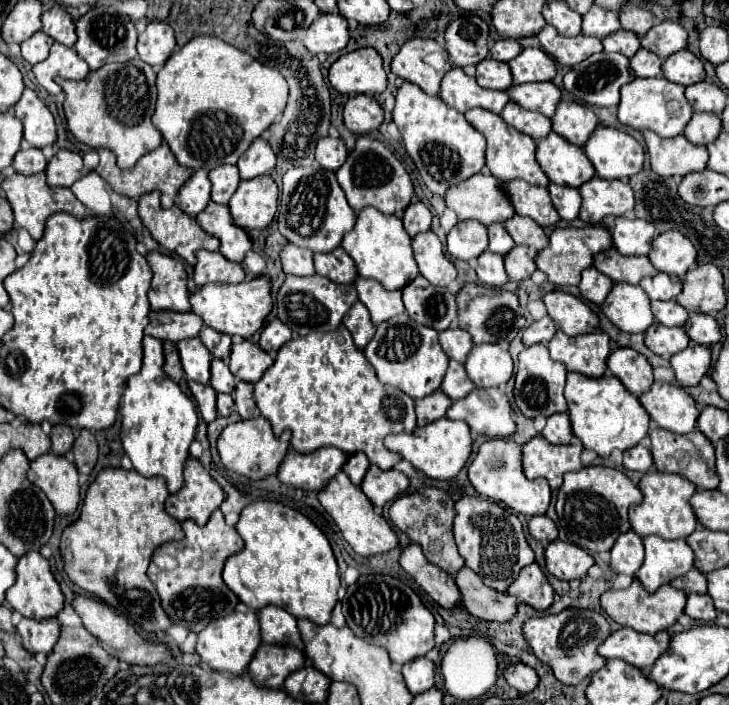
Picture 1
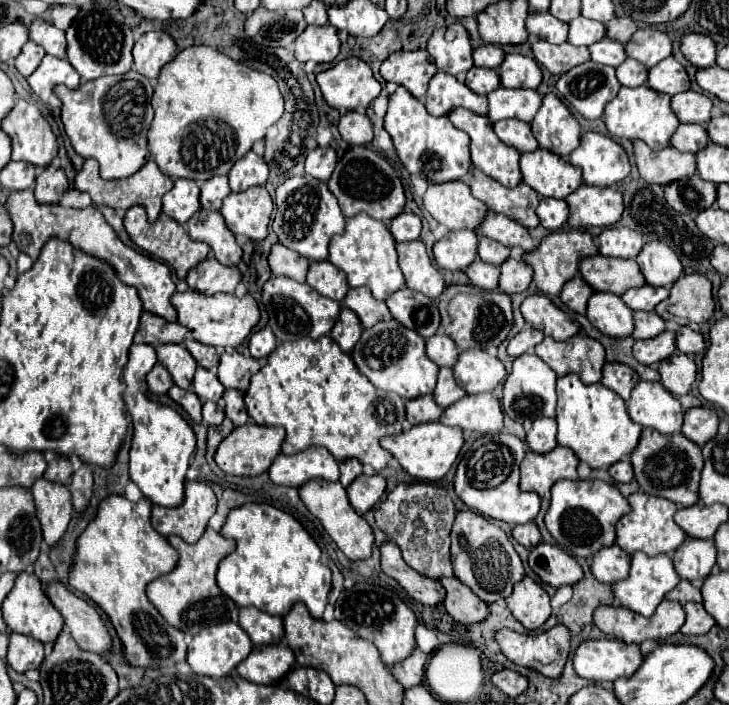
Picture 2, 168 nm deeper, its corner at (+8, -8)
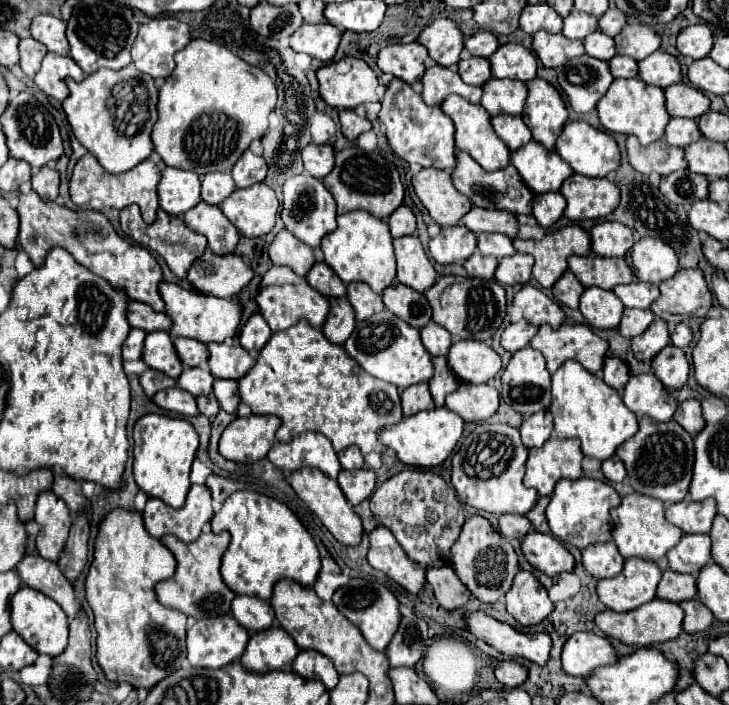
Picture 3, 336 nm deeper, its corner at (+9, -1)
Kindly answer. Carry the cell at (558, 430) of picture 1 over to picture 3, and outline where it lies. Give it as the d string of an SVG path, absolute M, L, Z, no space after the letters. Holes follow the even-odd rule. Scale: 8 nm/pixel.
M538 411L530 417L526 417L520 425L520 435L522 435L522 443L530 449L530 447L540 447L554 429L554 421L552 421L552 413L550 411Z

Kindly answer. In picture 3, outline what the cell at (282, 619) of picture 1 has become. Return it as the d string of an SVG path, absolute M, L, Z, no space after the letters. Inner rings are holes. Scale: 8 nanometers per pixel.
M236 595L236 599L232 601L232 613L236 621L250 633L270 629L276 621L272 605L268 601L250 595Z

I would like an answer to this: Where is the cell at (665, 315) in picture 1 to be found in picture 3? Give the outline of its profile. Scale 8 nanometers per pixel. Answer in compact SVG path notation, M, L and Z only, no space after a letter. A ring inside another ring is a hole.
M624 309L624 317L620 321L618 331L624 337L632 339L636 335L642 335L654 319L656 317L654 317L654 313L650 309Z

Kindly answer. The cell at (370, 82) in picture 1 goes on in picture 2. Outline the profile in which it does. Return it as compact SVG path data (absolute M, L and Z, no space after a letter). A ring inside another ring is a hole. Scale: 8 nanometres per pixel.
M345 58L317 74L317 84L325 102L341 112L367 108L381 92L371 68L359 58Z

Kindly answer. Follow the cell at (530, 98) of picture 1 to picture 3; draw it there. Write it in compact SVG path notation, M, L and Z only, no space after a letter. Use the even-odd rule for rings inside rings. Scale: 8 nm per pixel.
M490 79L484 83L480 105L494 117L500 113L522 115L528 99L528 87L516 79Z

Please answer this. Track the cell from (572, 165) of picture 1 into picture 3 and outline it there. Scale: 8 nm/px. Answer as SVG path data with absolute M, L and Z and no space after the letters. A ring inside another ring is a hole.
M536 141L516 149L512 153L512 165L534 193L558 191L560 185L574 173L556 151L548 151Z

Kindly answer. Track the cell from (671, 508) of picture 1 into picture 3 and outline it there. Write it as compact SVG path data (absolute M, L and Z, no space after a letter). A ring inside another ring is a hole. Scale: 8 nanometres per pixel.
M630 493L622 499L618 507L612 509L612 521L614 521L614 543L620 549L620 553L628 557L644 557L658 561L662 559L670 547L674 547L682 539L682 529L670 525L664 517L666 505L660 499L642 495L642 493Z

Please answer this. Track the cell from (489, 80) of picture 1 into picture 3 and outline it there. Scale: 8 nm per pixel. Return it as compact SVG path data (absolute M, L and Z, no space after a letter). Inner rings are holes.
M466 57L458 63L458 75L468 85L484 85L492 73L490 73L490 61L484 57Z

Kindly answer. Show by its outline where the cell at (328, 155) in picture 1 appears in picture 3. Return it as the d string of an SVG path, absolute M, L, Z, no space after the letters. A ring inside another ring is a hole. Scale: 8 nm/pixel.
M310 143L302 149L302 161L306 171L316 177L316 179L324 179L330 169L334 167L334 149L332 145L316 145Z

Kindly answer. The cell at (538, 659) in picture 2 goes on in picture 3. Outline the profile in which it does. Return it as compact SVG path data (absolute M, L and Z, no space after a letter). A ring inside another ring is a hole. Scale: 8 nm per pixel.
M482 611L464 613L468 629L488 645L496 647L508 657L522 657L538 665L546 665L550 659L552 639L548 633L520 633L508 623L502 623Z

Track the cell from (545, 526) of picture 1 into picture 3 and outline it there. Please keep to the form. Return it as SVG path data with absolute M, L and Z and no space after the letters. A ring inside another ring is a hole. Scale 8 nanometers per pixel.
M500 515L500 533L508 539L524 539L532 529L532 523L524 515Z

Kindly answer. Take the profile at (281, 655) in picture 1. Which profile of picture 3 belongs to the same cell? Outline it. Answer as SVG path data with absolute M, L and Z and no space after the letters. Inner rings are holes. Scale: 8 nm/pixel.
M274 627L250 637L246 653L242 655L242 665L254 673L270 673L288 669L296 655L298 647L294 639L282 627Z

